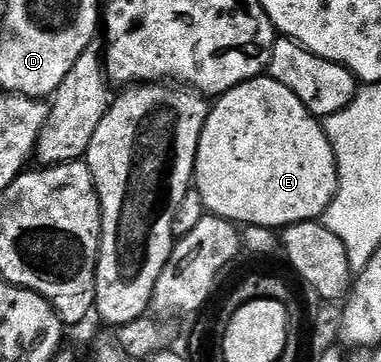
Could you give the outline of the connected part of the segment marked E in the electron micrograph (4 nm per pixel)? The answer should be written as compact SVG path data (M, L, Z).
M261 75L220 94L209 108L206 127L202 127L202 139L198 139L194 188L198 191L198 195L202 195L202 203L209 214L224 217L226 220L239 223L244 227L257 225L266 229L283 231L290 225L323 218L324 212L328 210L338 191L336 156L332 150L330 139L324 134L323 124L304 106L302 99L298 99L298 95L294 95L294 91L290 91L290 87L282 87L282 83L278 83L273 77Z

